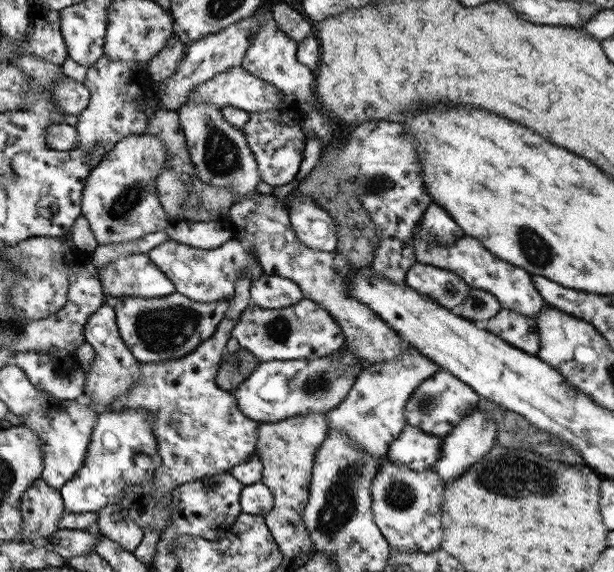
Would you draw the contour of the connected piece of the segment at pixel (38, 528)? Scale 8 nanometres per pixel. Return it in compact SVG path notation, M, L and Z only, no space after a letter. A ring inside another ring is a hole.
M42 478L34 481L21 502L21 514L24 515L21 530L24 530L24 541L31 543L38 538L44 538L51 542L54 533L59 529L63 513L59 489L48 486Z

